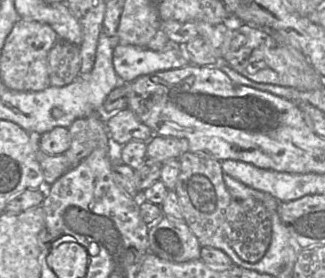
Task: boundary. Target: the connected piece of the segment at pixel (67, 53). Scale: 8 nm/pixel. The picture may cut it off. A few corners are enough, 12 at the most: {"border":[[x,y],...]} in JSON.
{"border":[[58,37],[48,55],[53,86],[81,73],[80,45]]}

